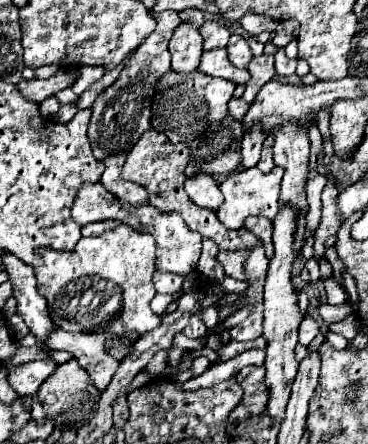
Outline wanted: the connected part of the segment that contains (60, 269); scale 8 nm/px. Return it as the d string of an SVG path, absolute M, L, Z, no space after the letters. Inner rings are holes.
M119 225L101 237L83 237L73 251L39 249L41 265L35 269L37 291L47 299L49 315L53 323L65 331L105 331L117 337L125 337L131 331L147 333L155 329L161 319L149 307L155 297L151 277L155 273L155 239L147 233L137 233L127 225Z

